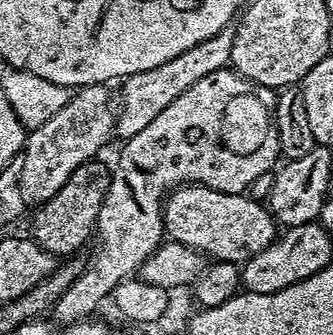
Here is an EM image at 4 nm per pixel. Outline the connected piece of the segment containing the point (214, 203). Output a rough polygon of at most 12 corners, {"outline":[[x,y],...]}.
{"outline":[[177,186],[164,229],[217,262],[243,264],[278,237],[247,193]]}

